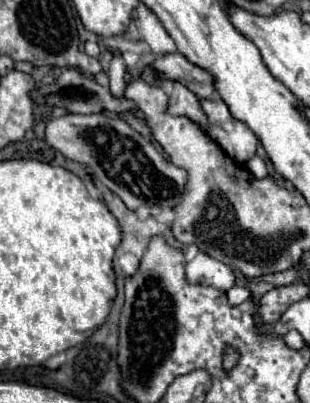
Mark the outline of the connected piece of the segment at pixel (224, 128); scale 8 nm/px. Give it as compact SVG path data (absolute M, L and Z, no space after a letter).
M203 99L201 107L209 119L209 135L215 137L215 141L219 141L223 151L229 155L235 155L239 161L249 161L255 155L255 149L259 145L259 139L255 137L255 133L243 121L233 119L227 105L223 105L221 99Z

